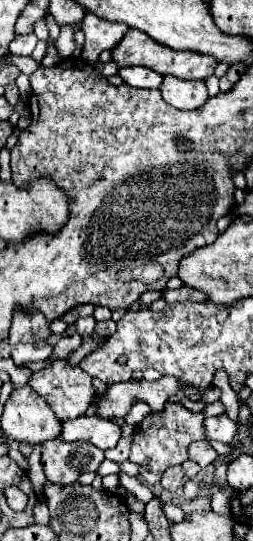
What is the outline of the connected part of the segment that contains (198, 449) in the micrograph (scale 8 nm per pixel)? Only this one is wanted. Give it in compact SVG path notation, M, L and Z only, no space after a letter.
M197 441L197 443L189 445L189 459L197 461L201 467L207 467L217 459L217 453L207 441Z

